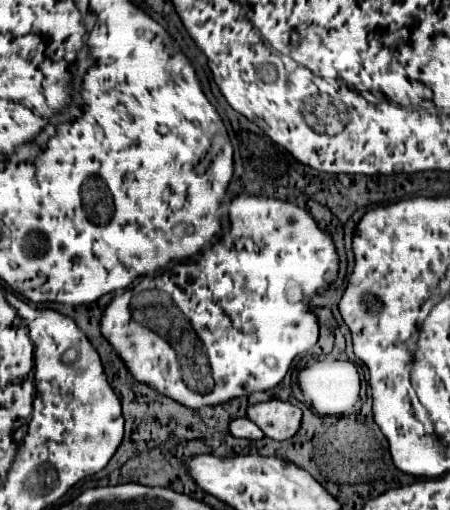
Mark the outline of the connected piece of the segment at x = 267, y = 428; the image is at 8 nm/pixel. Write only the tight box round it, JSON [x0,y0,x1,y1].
[247,400,303,442]

